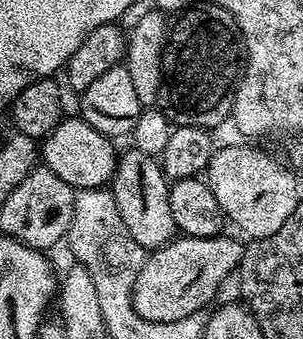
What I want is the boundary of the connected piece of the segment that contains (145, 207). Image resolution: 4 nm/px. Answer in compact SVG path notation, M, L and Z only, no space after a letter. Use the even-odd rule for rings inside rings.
M135 146L129 152L121 151L116 161L115 172L110 181L110 191L122 214L130 238L145 250L155 250L169 244L177 235L174 214L170 214L170 181L164 175L161 161L150 154L142 154Z

